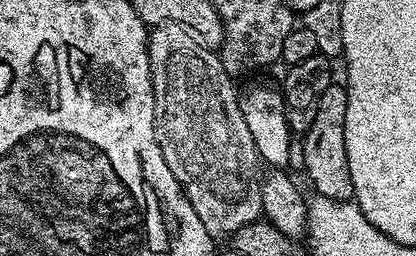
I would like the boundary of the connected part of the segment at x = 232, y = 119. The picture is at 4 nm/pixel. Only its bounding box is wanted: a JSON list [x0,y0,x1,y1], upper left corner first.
[147,23,263,240]

